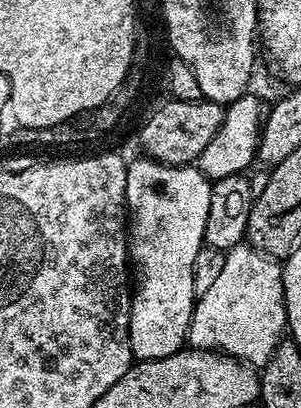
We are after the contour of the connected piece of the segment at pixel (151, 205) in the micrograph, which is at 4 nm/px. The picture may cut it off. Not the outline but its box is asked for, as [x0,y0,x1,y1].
[126,156,211,361]

